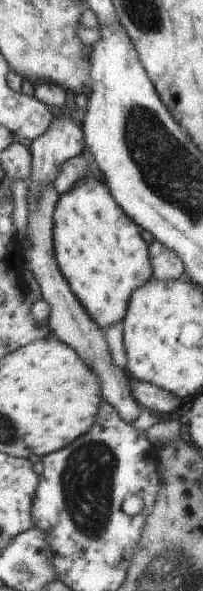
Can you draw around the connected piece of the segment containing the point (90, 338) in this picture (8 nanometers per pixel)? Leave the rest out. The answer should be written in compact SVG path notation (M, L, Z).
M47 185L38 191L28 190L28 225L29 248L24 251L25 268L30 270L39 284L42 299L50 306L47 327L53 336L67 344L77 356L98 376L102 388L102 398L113 408L114 412L129 424L140 415L137 401L132 396L129 384L130 376L125 369L118 367L111 358L108 344L101 327L88 315L78 298L73 294L66 278L61 274L54 251L53 213L59 193L53 185Z

